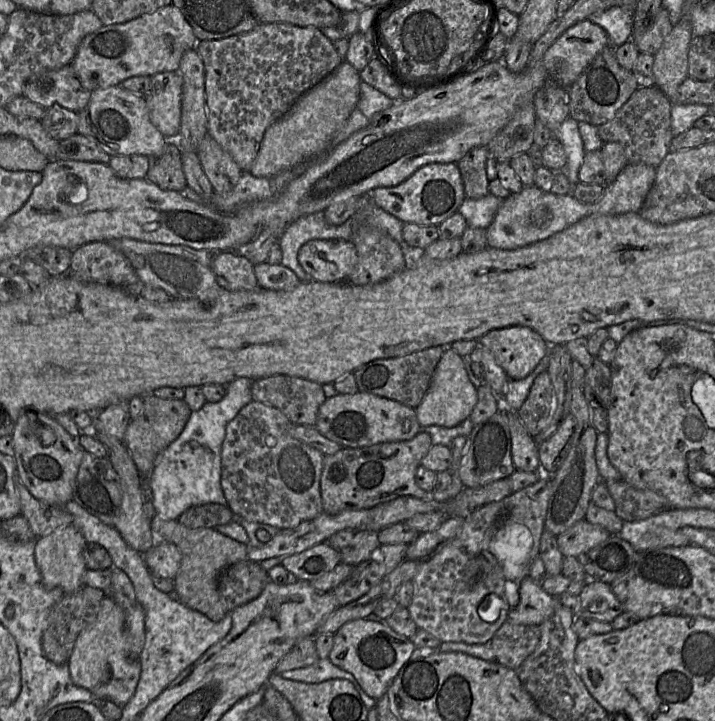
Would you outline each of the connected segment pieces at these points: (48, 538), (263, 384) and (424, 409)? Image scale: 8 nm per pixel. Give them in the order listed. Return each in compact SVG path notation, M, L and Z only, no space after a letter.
M72 524L37 538L35 562L46 589L61 588L64 594L73 593L84 585L83 575L87 570L83 550L87 541Z
M275 375L254 380L251 393L252 400L277 408L292 424L314 427L319 407L327 399L321 384L287 375Z
M447 347L435 368L430 386L422 402L415 408L415 412L422 427L436 425L451 428L469 418L477 400L477 388L468 377L462 357Z

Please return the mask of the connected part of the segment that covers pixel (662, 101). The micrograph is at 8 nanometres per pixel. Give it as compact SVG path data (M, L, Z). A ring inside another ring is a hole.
M638 87L612 119L598 126L598 135L604 143L620 143L628 163L644 163L656 168L669 153L674 137L671 132L672 105L658 87Z

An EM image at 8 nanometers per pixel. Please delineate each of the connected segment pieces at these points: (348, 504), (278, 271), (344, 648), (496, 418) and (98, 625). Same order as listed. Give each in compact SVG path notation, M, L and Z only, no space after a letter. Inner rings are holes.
M420 431L411 440L363 448L343 447L337 453L325 456L320 478L323 512L335 515L345 510L368 509L401 496L432 500L434 491L421 489L415 480L421 460L432 445L431 436Z
M267 262L254 265L258 285L265 290L290 291L300 284L297 275L289 268Z
M356 619L342 625L333 635L333 647L327 657L333 665L352 674L368 696L382 697L401 667L416 653L413 642L385 623Z
M498 411L489 419L474 426L467 437L459 466L459 477L468 488L478 488L508 478L516 470L511 455L511 436L507 414Z
M104 597L95 620L81 631L68 661L72 682L90 691L97 699L125 705L135 693L141 663L127 652L124 635L125 613L114 600Z

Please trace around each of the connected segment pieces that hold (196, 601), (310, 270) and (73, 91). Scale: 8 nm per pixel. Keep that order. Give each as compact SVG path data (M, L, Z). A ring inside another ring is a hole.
M159 514L151 519L152 546L161 541L173 543L181 553L179 571L174 578L174 591L179 602L196 610L213 622L226 615L226 607L218 592L217 580L228 566L248 558L248 545L227 537L214 528L188 528L176 520L163 520Z
M313 239L299 250L298 261L311 280L346 281L358 262L355 245L342 239Z
M69 64L32 77L24 86L22 95L45 109L58 104L79 113L88 104L91 93L81 85Z

